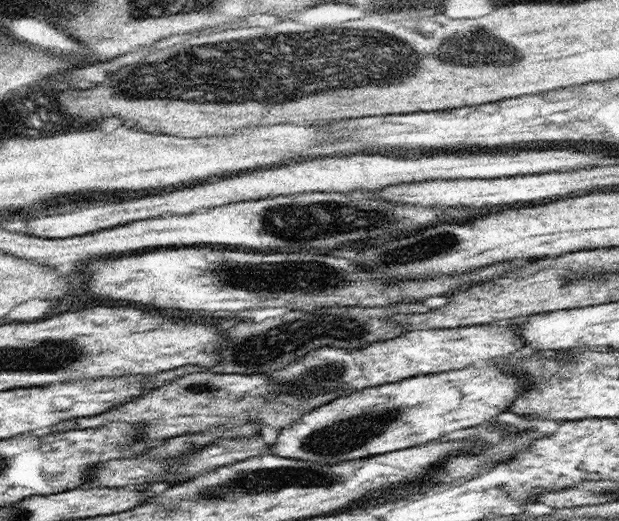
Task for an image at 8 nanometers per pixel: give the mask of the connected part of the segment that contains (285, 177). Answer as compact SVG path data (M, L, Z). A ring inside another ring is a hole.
M548 149L548 151L518 151L518 153L466 153L466 155L434 155L434 157L420 157L420 159L412 159L412 157L388 156L383 153L369 153L364 155L346 155L346 156L317 156L305 161L294 161L294 163L286 163L276 169L264 169L246 172L246 175L234 177L234 179L220 179L208 185L198 185L182 189L182 191L174 191L174 193L164 193L164 195L150 195L144 199L136 199L136 201L126 201L126 203L111 204L106 207L92 207L88 211L80 209L75 213L64 215L57 215L53 217L37 218L28 222L27 234L40 238L62 239L73 237L76 235L84 235L98 230L122 226L128 222L138 221L139 219L148 219L160 216L172 215L187 215L195 211L203 211L204 209L219 207L227 205L232 202L244 202L250 200L258 200L262 198L294 195L304 193L306 191L312 192L352 192L354 190L360 191L376 191L386 189L390 185L398 185L404 181L408 183L418 183L422 181L434 181L441 179L461 179L461 178L506 178L514 176L524 176L532 174L544 174L550 172L566 172L576 167L584 167L584 165L594 165L594 163L602 163L598 161L600 155L598 153L580 153L580 151L568 151L568 149Z

